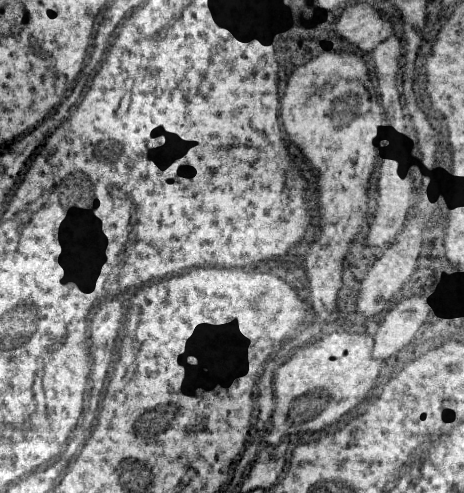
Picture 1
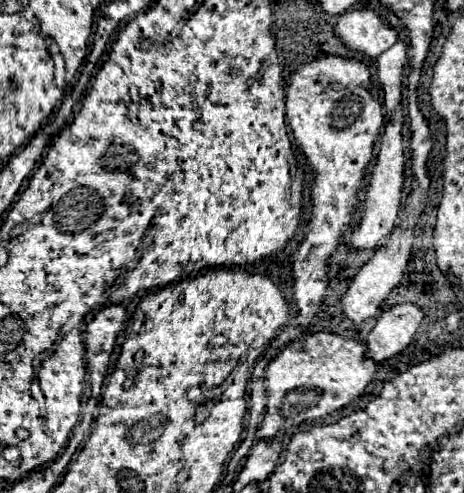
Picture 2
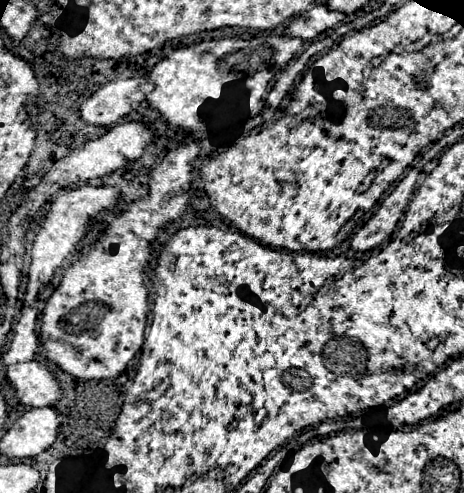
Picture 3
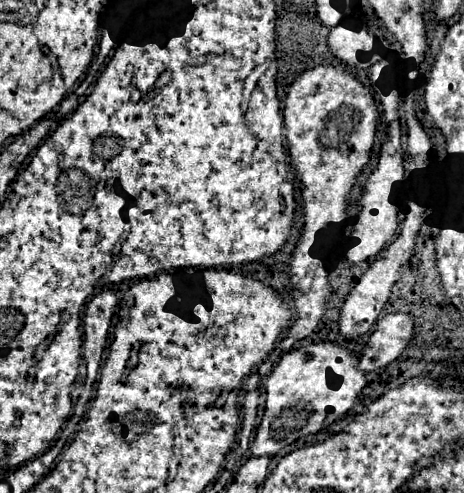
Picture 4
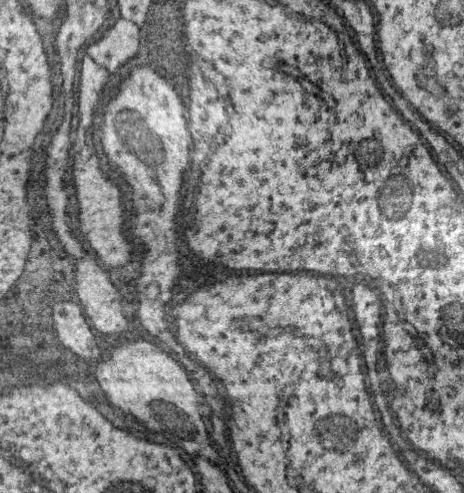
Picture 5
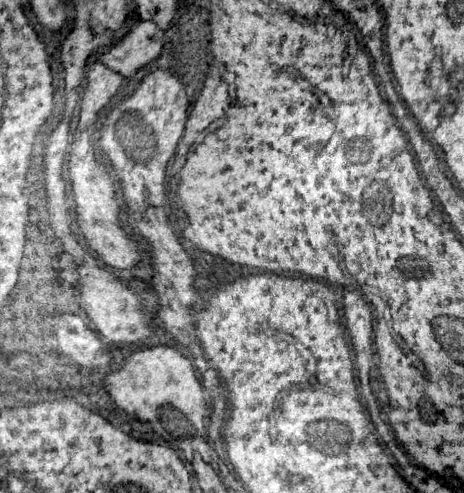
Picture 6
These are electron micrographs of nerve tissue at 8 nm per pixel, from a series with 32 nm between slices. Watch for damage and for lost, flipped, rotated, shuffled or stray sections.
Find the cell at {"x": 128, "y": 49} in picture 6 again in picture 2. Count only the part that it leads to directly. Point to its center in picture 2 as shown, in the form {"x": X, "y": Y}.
{"x": 364, "y": 30}

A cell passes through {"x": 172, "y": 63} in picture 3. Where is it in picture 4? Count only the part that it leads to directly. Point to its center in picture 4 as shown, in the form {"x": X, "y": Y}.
{"x": 312, "y": 388}

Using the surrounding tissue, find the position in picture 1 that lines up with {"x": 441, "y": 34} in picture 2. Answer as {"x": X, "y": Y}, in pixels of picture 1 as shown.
{"x": 430, "y": 30}

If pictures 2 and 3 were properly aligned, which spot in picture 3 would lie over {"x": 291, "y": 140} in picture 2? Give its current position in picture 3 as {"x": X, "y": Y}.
{"x": 149, "y": 310}

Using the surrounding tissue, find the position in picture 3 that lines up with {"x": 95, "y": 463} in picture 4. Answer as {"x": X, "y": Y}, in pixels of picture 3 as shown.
{"x": 444, "y": 98}

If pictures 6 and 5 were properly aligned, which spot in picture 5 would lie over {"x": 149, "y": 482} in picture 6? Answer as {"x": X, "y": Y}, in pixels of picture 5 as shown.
{"x": 151, "y": 481}

